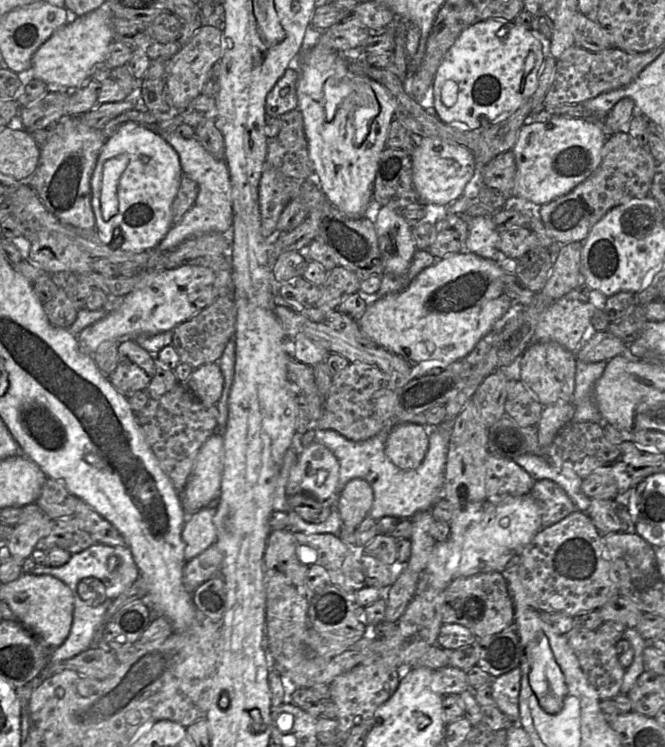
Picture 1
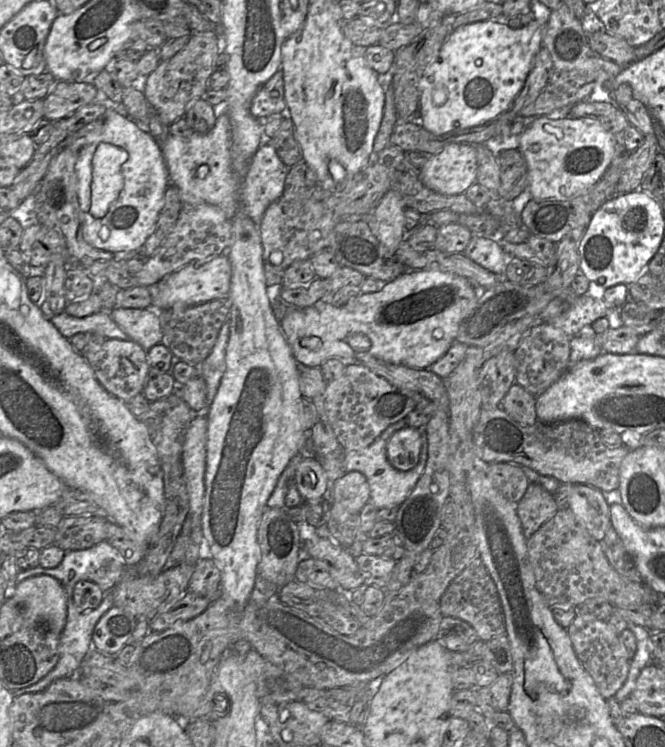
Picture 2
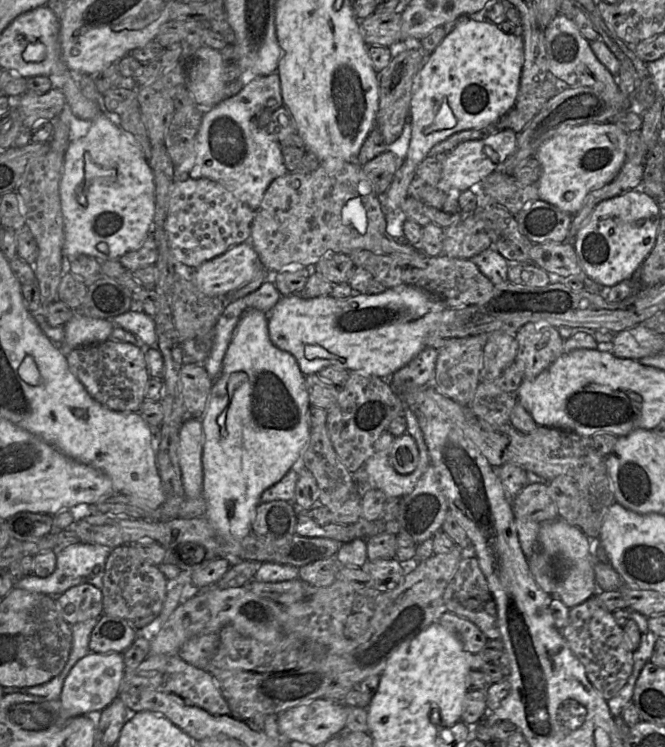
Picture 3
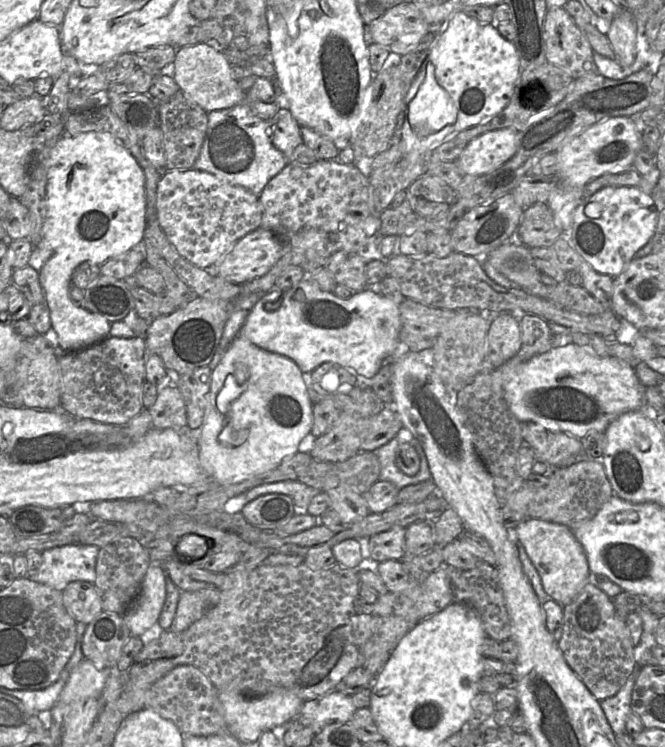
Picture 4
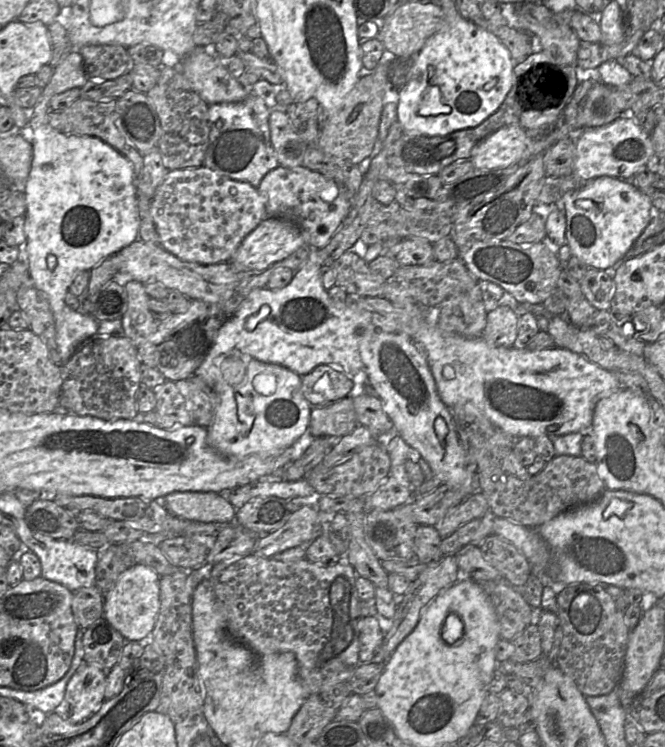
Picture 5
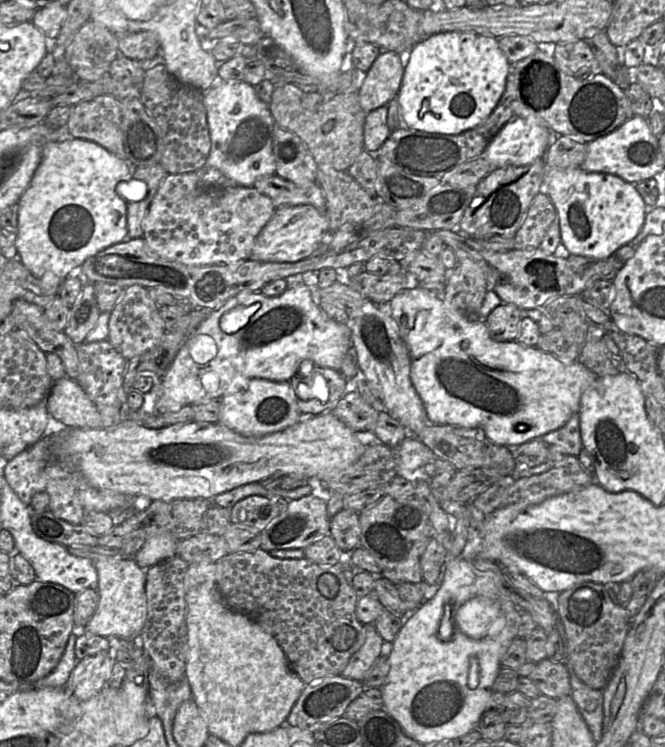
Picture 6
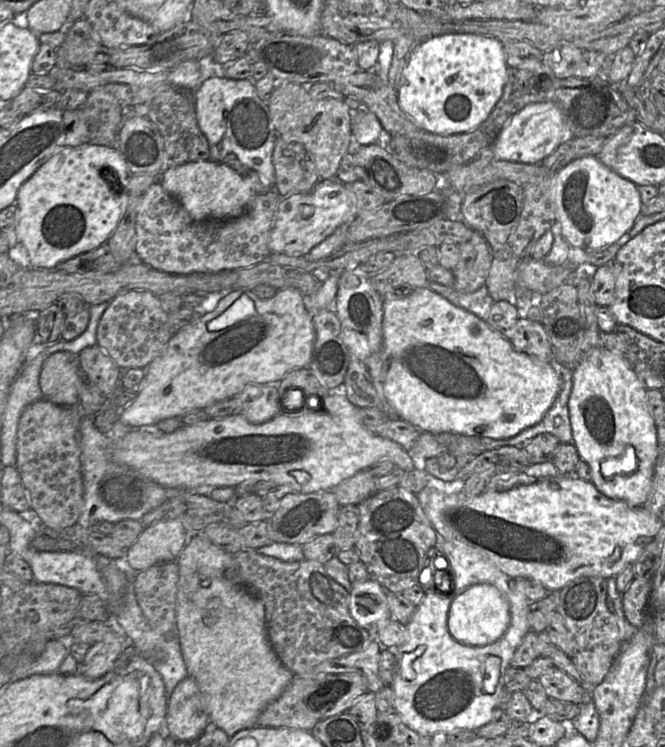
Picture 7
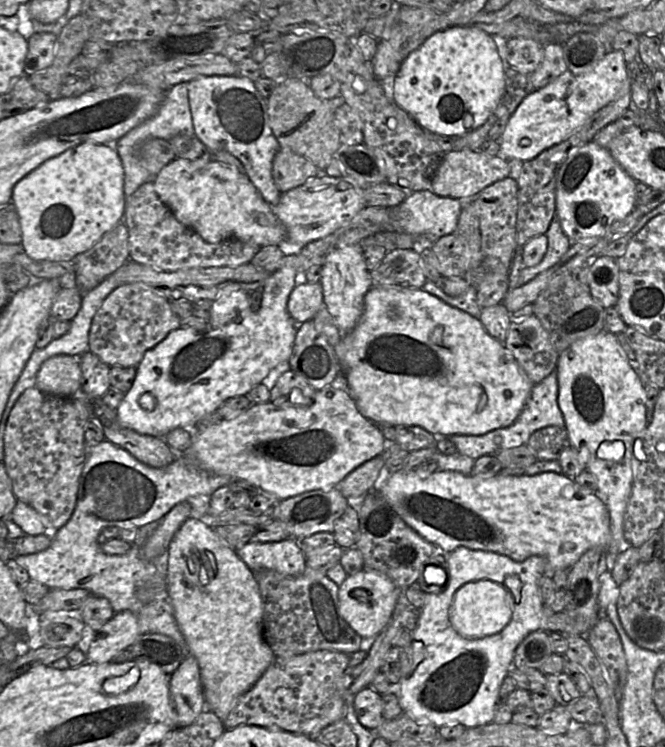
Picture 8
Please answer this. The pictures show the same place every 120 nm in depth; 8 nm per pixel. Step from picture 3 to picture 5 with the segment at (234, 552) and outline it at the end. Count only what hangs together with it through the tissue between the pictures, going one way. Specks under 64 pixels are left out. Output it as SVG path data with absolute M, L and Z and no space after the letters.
M227 358L221 363L220 371L220 378L213 387L214 415L207 427L208 442L217 452L230 458L255 454L276 455L290 447L307 431L312 406L302 392L302 376L284 366L256 359Z

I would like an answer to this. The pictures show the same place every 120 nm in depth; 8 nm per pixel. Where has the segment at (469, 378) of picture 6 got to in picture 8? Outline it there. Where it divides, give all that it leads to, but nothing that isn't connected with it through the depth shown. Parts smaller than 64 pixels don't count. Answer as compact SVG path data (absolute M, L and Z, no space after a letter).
M373 285L364 297L363 313L357 325L334 346L334 349L349 386L348 392L354 397L359 411L364 417L377 425L419 426L437 437L446 437L482 435L498 428L507 427L517 419L523 410L534 384L523 373L503 343L488 334L480 319L448 305L436 296L424 291L423 288Z

